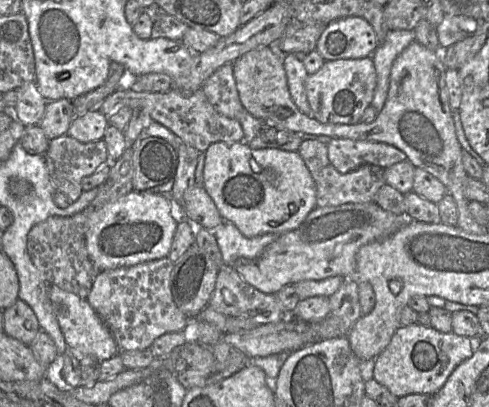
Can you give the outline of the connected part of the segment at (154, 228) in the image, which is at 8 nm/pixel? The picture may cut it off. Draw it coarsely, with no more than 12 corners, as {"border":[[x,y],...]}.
{"border":[[133,190],[91,215],[100,271],[168,258],[168,195]]}

